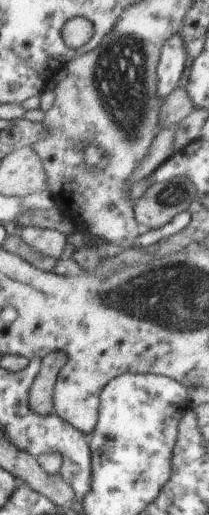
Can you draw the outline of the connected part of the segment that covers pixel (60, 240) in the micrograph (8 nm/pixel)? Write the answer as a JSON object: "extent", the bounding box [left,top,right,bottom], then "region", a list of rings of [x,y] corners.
{"extent":[21,225,67,260],"region":[[[26,225],[21,235],[27,244],[43,255],[54,256],[57,260],[63,256],[67,237],[60,231]]]}

